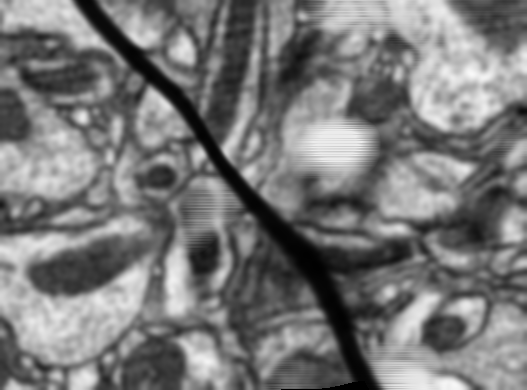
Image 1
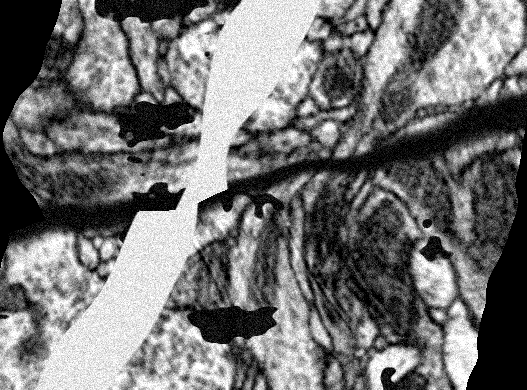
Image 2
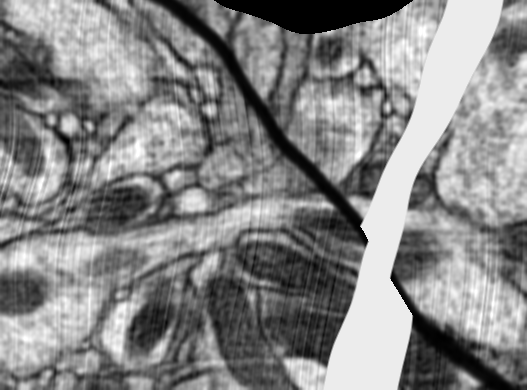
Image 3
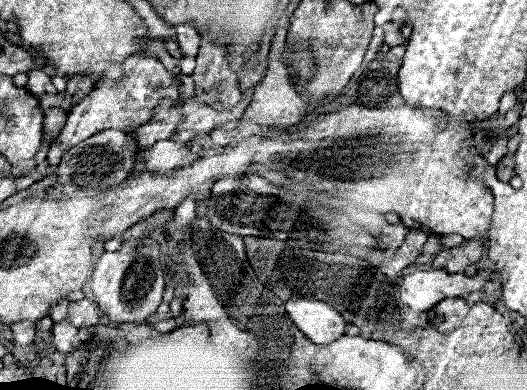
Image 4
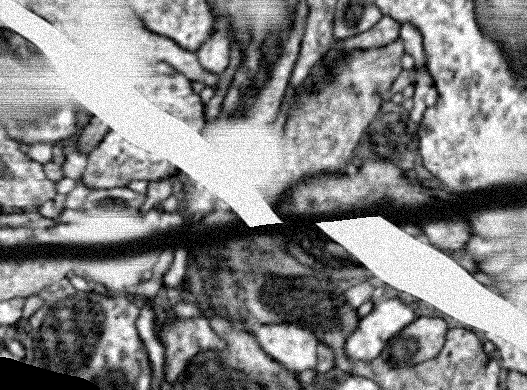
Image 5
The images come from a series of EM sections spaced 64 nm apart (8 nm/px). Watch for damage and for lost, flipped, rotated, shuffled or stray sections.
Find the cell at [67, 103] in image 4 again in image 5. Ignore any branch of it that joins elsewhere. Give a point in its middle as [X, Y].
[96, 130]

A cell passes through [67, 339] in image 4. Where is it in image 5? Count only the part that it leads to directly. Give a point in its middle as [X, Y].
[31, 304]

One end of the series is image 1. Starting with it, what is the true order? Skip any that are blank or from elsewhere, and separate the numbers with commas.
1, 5, 2, 3, 4

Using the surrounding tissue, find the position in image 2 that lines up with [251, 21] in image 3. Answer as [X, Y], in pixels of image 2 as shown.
[52, 175]

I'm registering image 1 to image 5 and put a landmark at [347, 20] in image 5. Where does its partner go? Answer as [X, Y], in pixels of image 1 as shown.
[309, 6]

